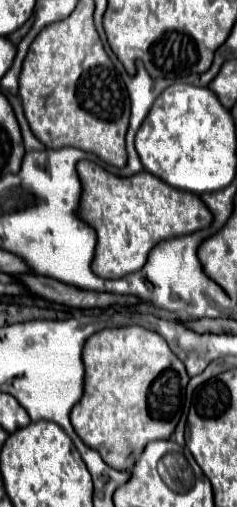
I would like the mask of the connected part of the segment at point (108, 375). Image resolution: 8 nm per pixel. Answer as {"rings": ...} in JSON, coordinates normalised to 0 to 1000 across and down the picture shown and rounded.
{"rings":[[[586,641],[477,645],[392,657],[350,684],[350,720],[359,771],[300,811],[300,838],[316,854],[342,862],[342,870],[367,882],[418,890],[418,897],[460,921],[494,929],[544,929],[620,874],[662,866],[713,866],[738,850],[738,838],[764,822],[764,783],[797,751],[781,720],[722,696],[722,688],[671,657]]]}

